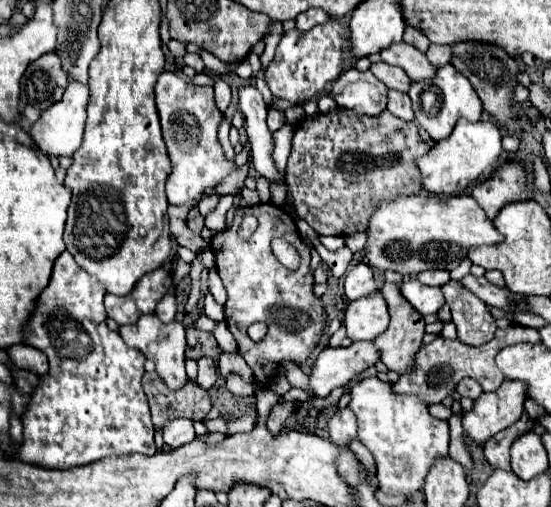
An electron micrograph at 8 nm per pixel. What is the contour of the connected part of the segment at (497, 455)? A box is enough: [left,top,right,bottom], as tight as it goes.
[483,413,535,469]

